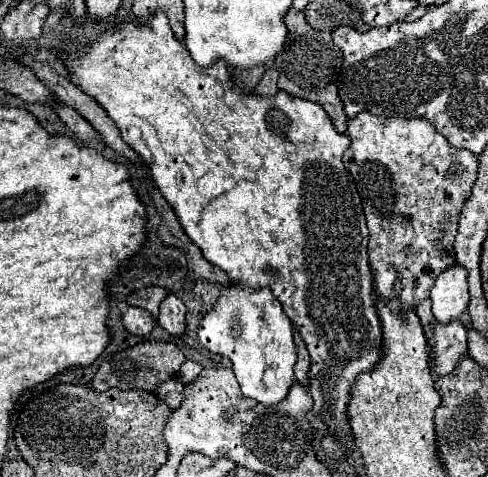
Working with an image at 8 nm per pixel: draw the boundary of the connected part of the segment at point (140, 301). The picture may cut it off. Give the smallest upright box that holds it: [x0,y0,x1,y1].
[126,287,168,319]

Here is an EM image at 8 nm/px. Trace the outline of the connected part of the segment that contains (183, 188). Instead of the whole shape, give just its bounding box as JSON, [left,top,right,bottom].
[58,11,382,459]

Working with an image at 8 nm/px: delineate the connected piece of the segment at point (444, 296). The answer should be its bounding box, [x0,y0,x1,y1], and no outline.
[432,263,468,323]

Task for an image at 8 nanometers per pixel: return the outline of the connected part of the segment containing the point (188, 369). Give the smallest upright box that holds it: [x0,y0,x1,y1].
[178,361,202,385]

